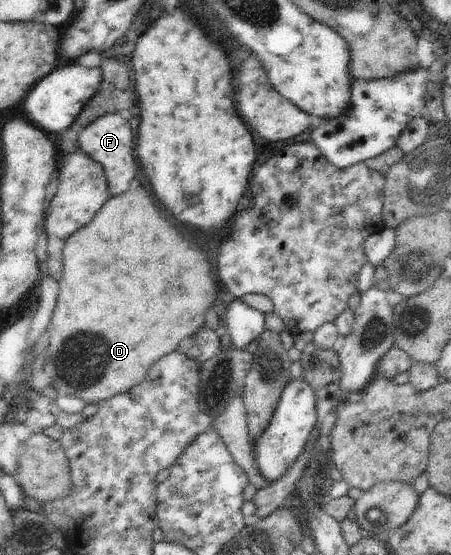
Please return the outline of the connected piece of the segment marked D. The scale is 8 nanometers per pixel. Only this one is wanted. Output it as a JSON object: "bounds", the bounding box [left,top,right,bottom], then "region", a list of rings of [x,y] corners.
{"bounds":[39,186,217,404],"region":[[[139,186],[133,192],[129,190],[129,192],[110,197],[87,226],[69,236],[62,253],[64,258],[63,278],[61,278],[61,282],[58,282],[58,303],[55,305],[50,320],[51,340],[55,336],[55,342],[59,342],[59,348],[49,348],[49,356],[45,356],[45,353],[43,353],[39,366],[49,373],[51,377],[50,386],[54,387],[59,394],[77,396],[87,403],[98,404],[102,400],[115,396],[115,394],[129,392],[134,386],[141,384],[153,364],[161,360],[166,354],[177,351],[177,346],[179,346],[181,340],[199,332],[199,329],[205,324],[205,312],[211,310],[211,304],[215,302],[215,296],[217,296],[217,284],[211,276],[211,264],[205,258],[207,254],[201,248],[197,248],[197,244],[193,240],[187,240],[187,236],[183,236],[177,226],[173,226],[169,220],[163,218],[161,210],[155,206],[155,202],[151,200],[149,192],[143,186]]]}

